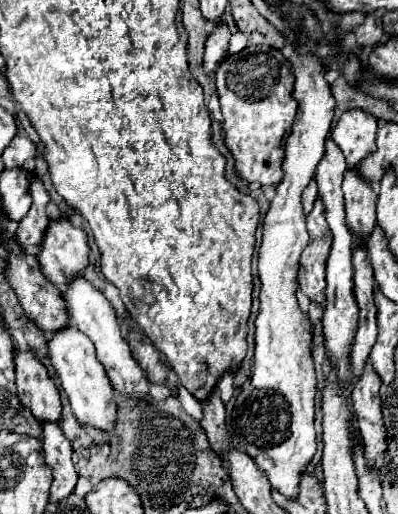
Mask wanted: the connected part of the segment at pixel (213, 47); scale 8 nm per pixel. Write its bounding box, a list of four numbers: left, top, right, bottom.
[203,26,229,76]

